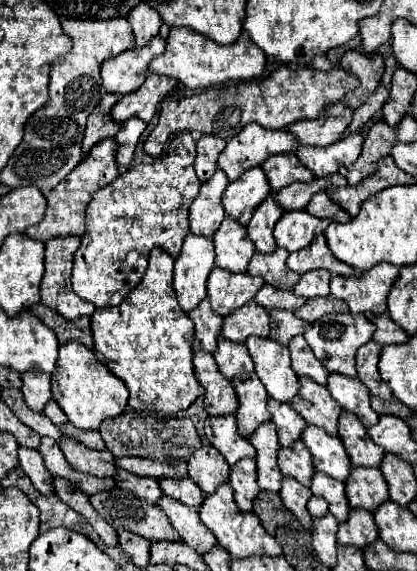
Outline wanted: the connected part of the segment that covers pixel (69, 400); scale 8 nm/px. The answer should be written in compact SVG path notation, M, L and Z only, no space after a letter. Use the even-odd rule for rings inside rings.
M65 342L59 346L59 358L51 374L51 392L69 422L83 430L99 430L101 420L123 414L129 398L123 382L117 380L115 374L109 374L109 368L95 358L93 350L81 346L79 342Z

